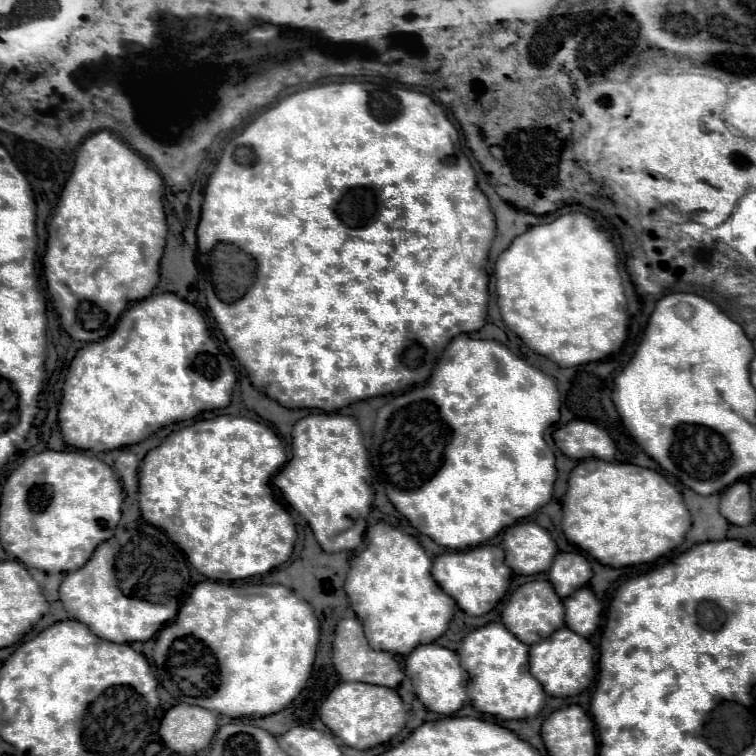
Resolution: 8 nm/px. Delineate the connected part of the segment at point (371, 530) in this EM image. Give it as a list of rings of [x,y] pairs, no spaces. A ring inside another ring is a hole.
[[[387,521],[367,527],[363,547],[349,569],[345,591],[371,647],[395,655],[407,655],[417,645],[439,639],[455,609],[455,601],[431,577],[431,557],[421,543]]]

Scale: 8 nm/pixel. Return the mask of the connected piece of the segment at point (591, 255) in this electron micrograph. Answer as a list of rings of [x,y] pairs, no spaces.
[[[571,211],[571,213],[565,213],[565,215],[557,217],[551,223],[529,227],[523,235],[515,237],[513,243],[497,257],[495,287],[497,287],[499,311],[501,311],[501,317],[503,317],[505,325],[511,331],[515,331],[529,349],[533,349],[539,355],[545,355],[547,359],[555,361],[561,367],[575,367],[575,365],[583,365],[583,363],[591,363],[591,361],[603,361],[611,353],[617,353],[621,349],[625,337],[627,337],[627,299],[625,299],[623,283],[621,283],[621,275],[619,275],[619,253],[617,253],[615,241],[609,230],[603,229],[597,221],[593,221],[589,215],[585,215],[581,211]]]

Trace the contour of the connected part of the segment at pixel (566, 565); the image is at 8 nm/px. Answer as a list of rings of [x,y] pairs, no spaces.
[[[575,551],[557,553],[555,563],[549,569],[549,581],[553,583],[553,587],[557,587],[555,591],[561,599],[571,595],[579,587],[585,587],[589,583],[591,575],[593,575],[593,571],[591,571],[587,557],[583,557],[581,553],[575,553]]]

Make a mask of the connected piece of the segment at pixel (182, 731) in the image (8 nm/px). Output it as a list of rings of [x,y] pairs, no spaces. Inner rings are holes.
[[[179,703],[161,719],[159,737],[173,753],[191,755],[205,749],[217,731],[217,715],[203,707]]]

